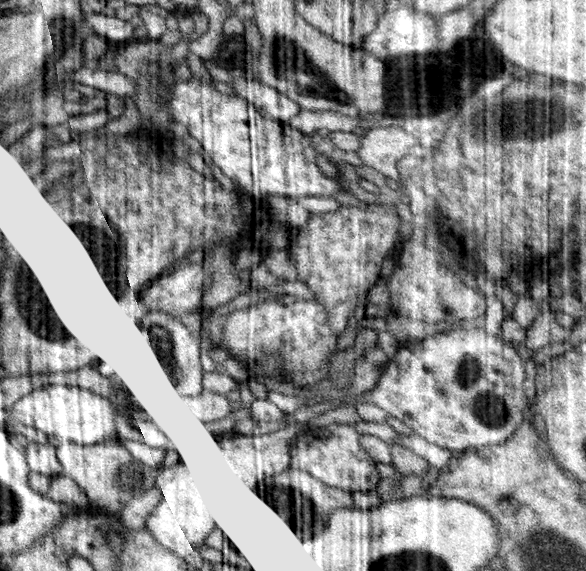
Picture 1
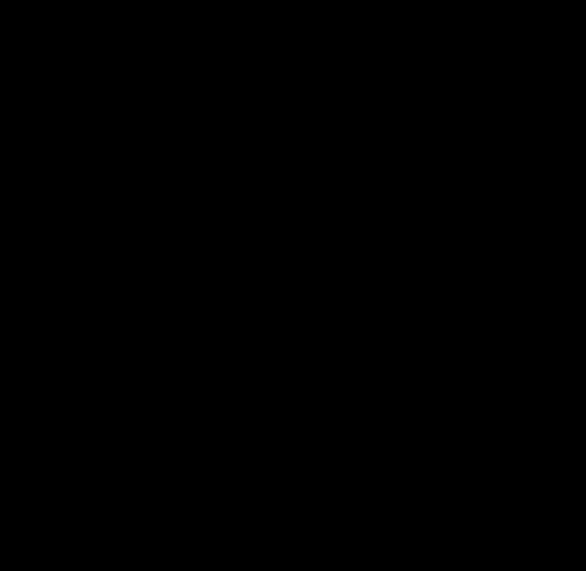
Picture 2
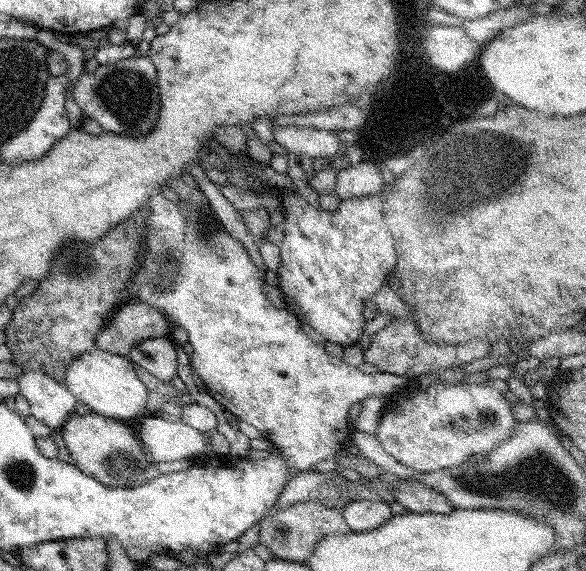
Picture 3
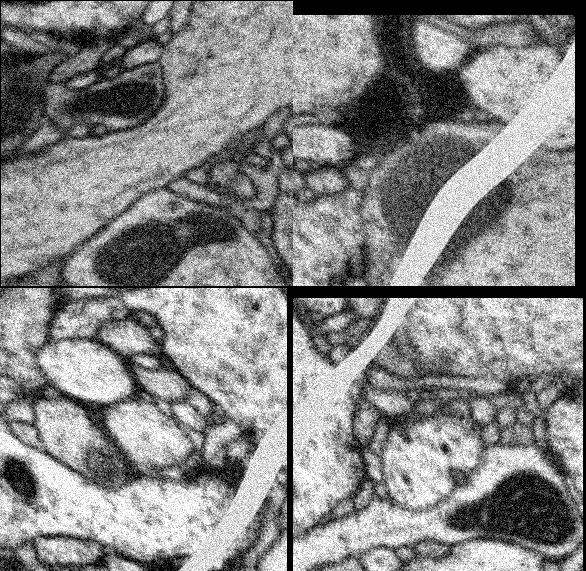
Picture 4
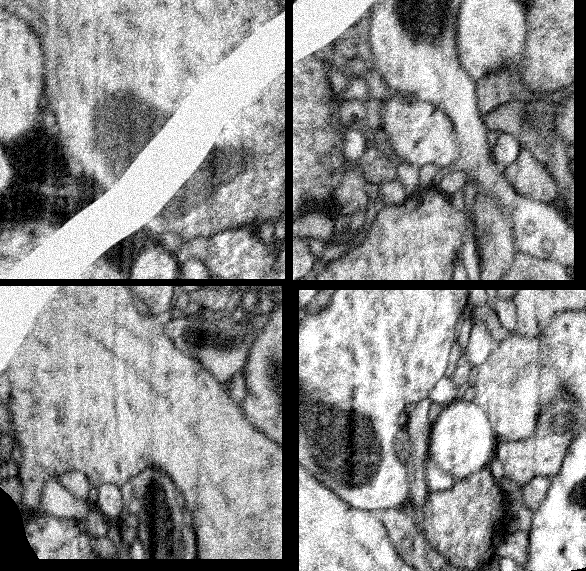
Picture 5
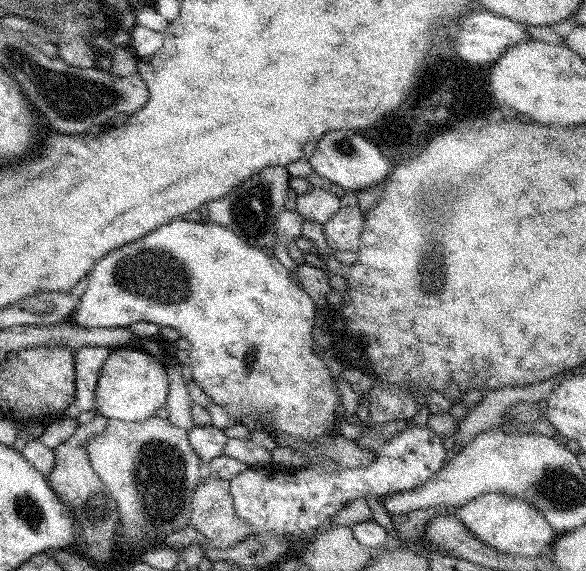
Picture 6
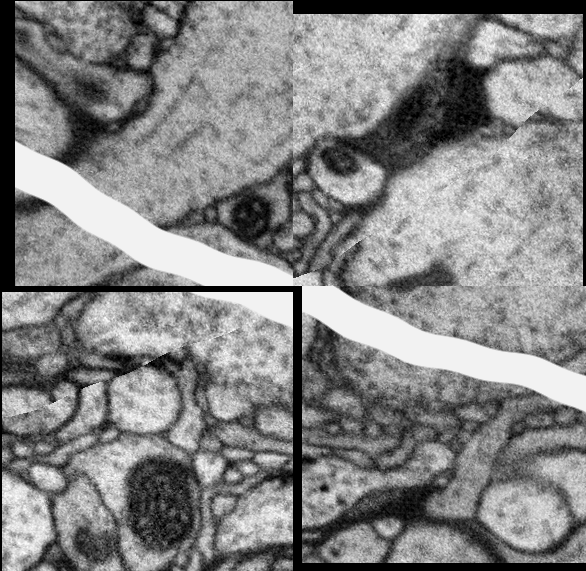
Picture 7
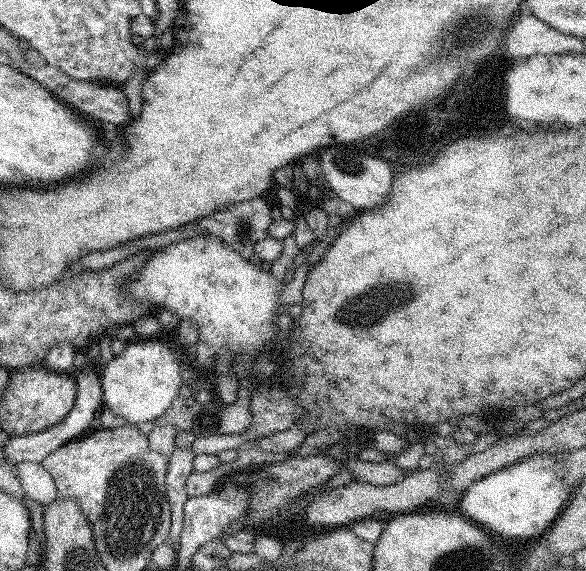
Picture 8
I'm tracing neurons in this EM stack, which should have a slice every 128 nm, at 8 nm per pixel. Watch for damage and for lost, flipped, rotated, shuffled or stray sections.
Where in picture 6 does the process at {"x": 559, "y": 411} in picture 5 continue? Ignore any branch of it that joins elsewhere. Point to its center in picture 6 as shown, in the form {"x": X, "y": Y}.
{"x": 93, "y": 511}

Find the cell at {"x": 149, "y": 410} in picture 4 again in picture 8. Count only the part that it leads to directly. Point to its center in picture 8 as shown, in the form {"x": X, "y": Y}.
{"x": 122, "y": 489}

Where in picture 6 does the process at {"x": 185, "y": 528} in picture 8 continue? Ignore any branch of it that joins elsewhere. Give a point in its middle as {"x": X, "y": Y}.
{"x": 270, "y": 499}

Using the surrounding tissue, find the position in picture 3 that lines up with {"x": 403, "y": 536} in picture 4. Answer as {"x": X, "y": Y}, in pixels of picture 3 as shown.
{"x": 396, "y": 496}

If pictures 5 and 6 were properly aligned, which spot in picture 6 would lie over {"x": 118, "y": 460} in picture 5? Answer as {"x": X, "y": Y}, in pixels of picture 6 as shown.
{"x": 174, "y": 64}

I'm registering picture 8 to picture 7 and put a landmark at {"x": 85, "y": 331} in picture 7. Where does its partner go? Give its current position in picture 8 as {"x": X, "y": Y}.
{"x": 110, "y": 295}

